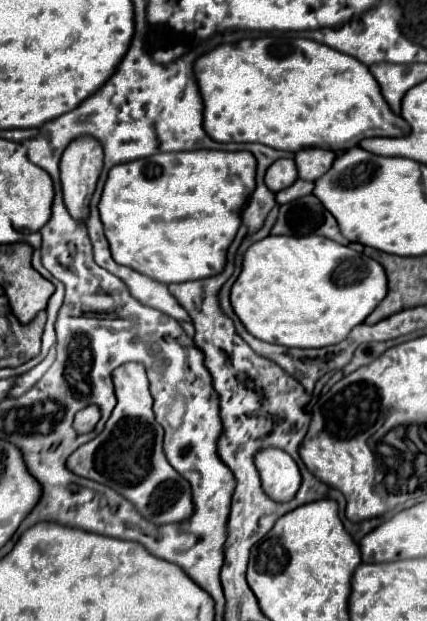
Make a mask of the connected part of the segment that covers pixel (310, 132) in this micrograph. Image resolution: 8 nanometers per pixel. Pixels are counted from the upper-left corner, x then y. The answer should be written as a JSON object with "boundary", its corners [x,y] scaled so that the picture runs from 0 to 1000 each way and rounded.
{"boundary":[[[618,58],[520,71],[459,97],[454,122],[478,158],[478,209],[506,229],[604,229],[670,245],[703,245],[698,238],[810,245],[848,222],[960,216],[956,196],[909,174],[862,106],[735,64]]]}

